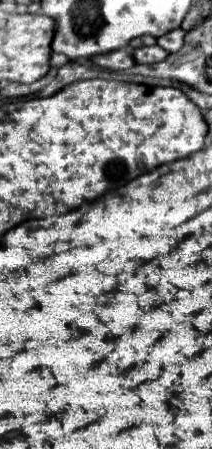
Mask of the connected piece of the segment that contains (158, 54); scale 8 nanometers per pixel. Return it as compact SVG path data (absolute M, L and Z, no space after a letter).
M155 45L155 47L139 47L139 49L135 49L135 59L137 59L137 63L147 63L147 65L165 61L167 55L169 55L169 53L167 53L163 47L159 47L159 45Z

